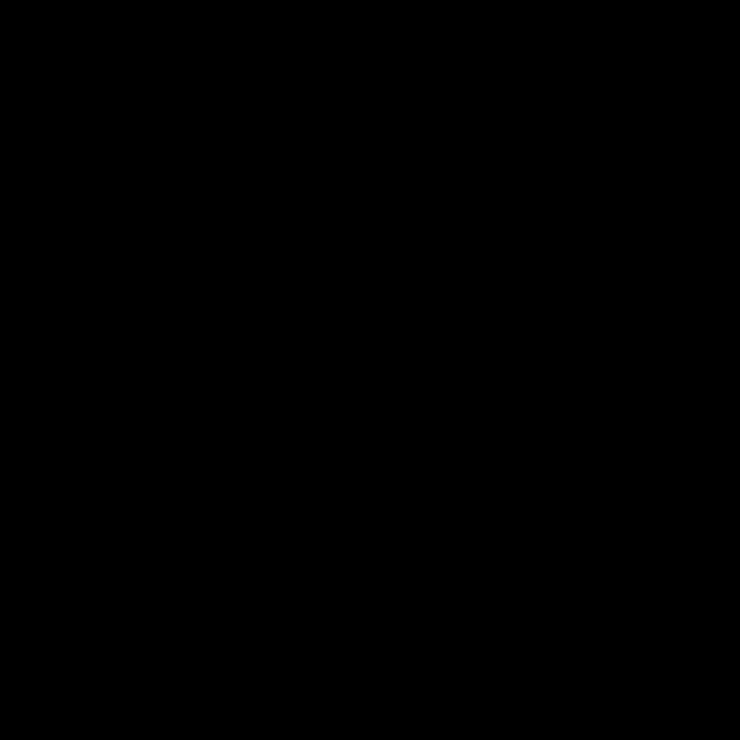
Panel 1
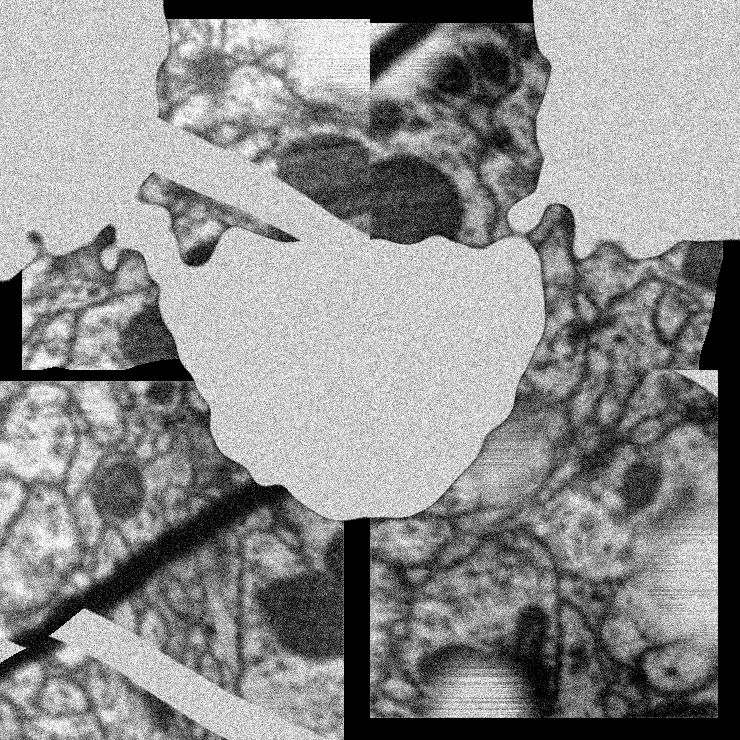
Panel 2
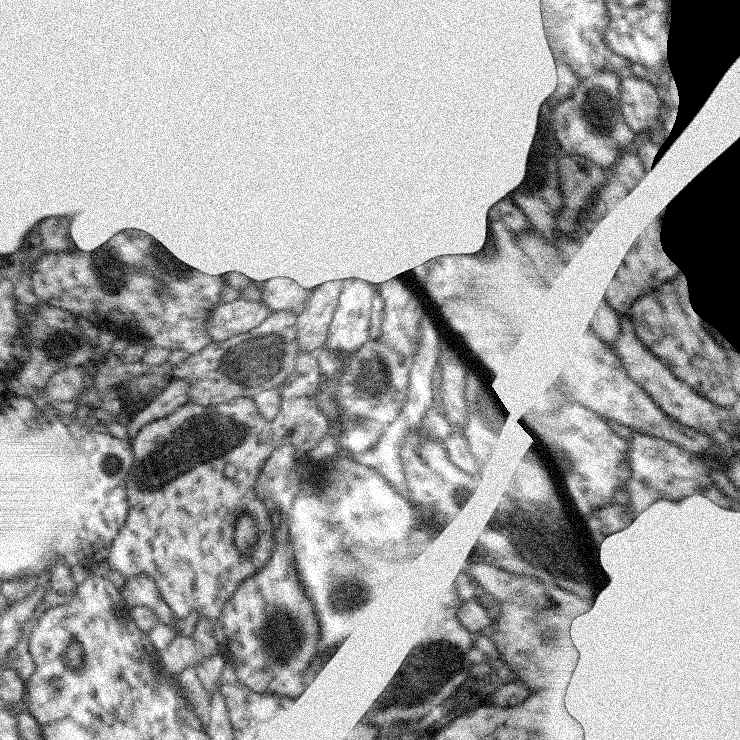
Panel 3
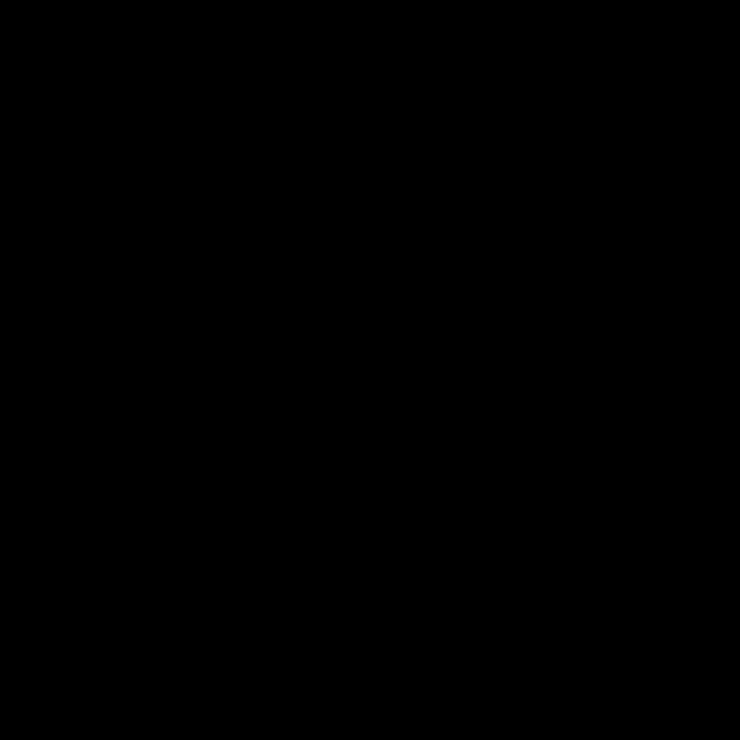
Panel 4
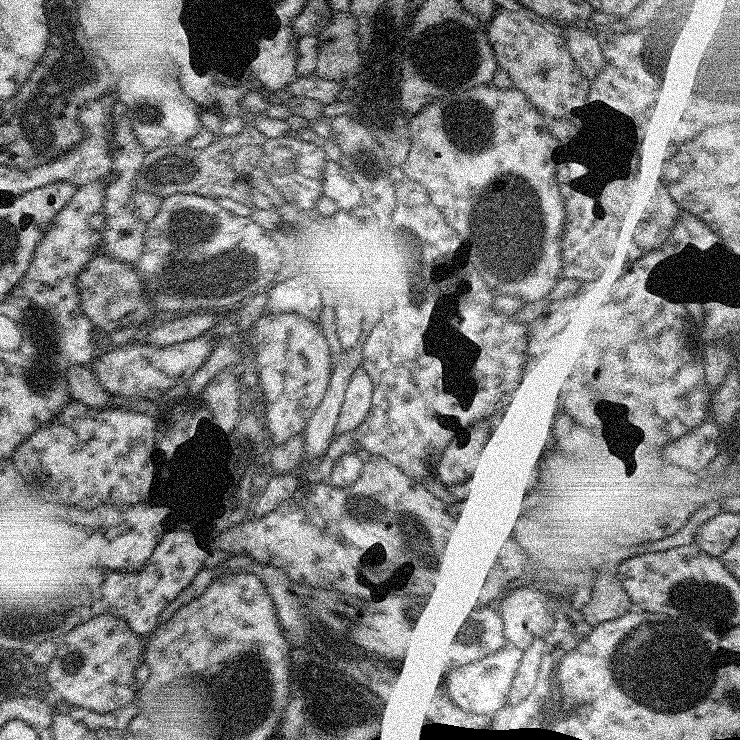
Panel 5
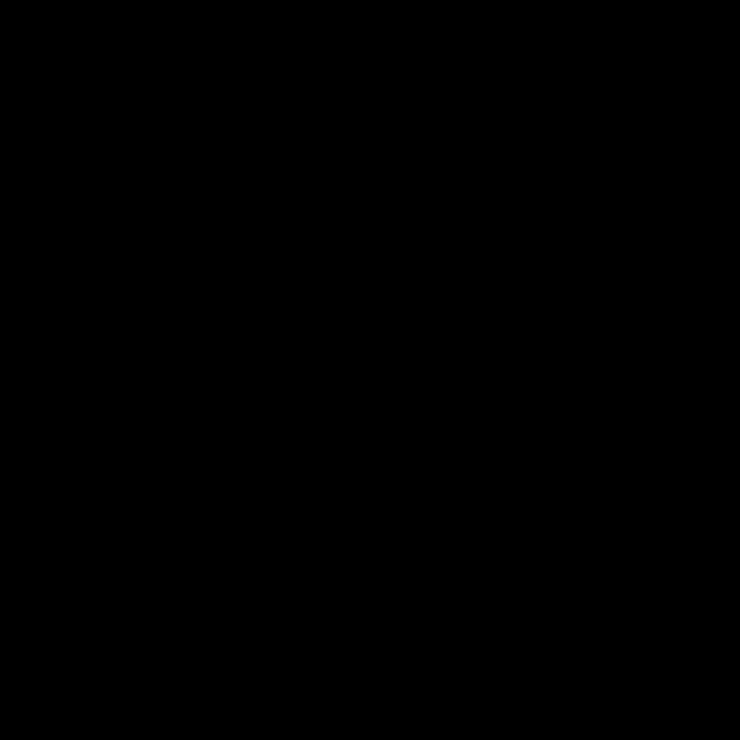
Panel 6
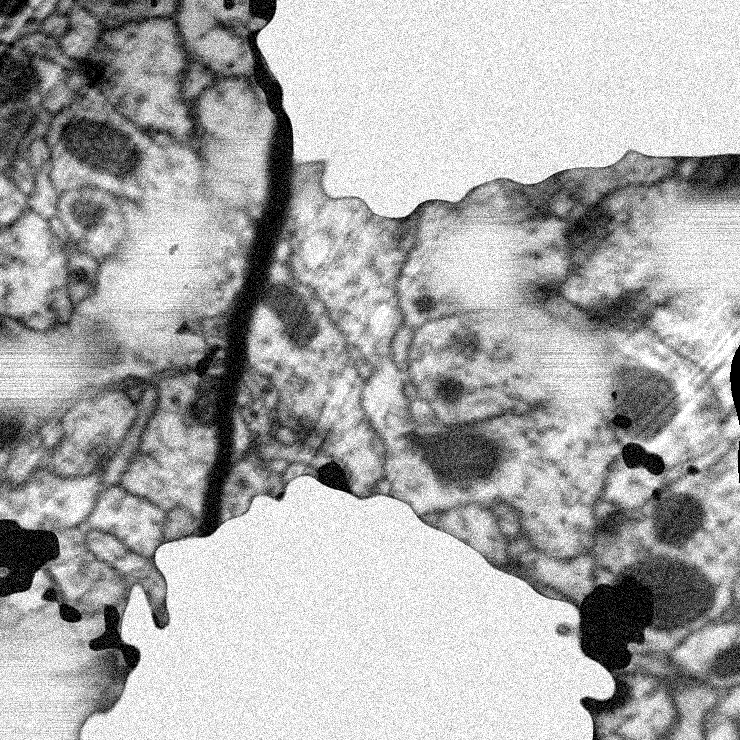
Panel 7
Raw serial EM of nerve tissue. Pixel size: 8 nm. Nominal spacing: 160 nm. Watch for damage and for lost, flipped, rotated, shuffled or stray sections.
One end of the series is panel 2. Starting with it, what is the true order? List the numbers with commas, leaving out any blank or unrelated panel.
2, 5, 7, 3

